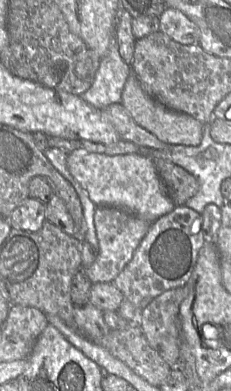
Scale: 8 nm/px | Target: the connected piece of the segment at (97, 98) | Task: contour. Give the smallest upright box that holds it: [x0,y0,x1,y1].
[81,32,131,110]

